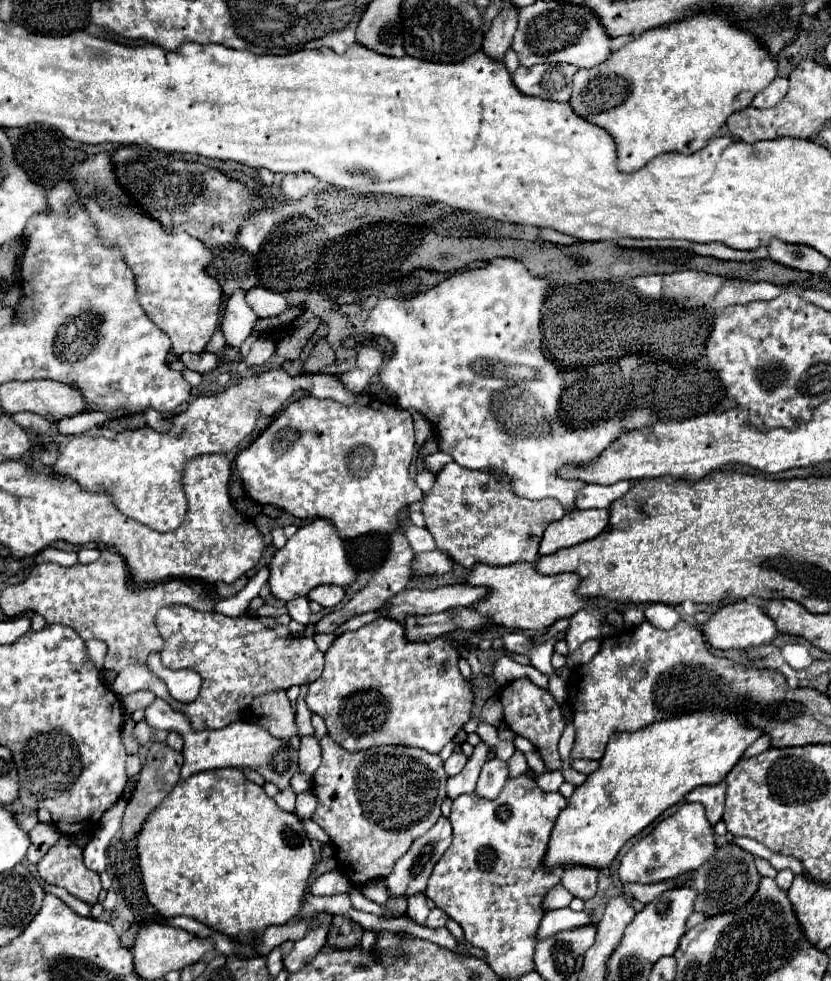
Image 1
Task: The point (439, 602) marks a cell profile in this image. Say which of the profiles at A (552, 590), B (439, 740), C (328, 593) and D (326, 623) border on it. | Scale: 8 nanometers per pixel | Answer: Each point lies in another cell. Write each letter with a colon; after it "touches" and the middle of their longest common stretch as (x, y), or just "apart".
A: touches (476, 585)
B: touches (394, 618)
C: apart
D: touches (394, 595)

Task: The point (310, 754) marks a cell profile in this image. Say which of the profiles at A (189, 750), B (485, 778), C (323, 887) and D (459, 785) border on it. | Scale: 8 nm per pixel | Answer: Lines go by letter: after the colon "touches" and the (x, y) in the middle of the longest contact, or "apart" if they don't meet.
A: touches (298, 761)
B: apart
C: apart
D: apart

